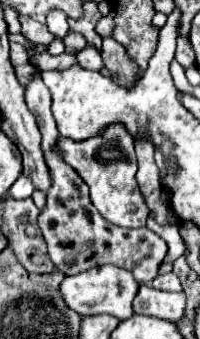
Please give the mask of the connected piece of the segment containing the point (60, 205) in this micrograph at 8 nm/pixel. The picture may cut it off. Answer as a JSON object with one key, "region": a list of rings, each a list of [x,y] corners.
{"region":[[[35,68],[33,80],[25,86],[25,100],[35,118],[39,118],[39,128],[43,134],[43,152],[53,180],[53,186],[47,192],[47,206],[39,216],[39,228],[43,230],[49,248],[49,258],[53,260],[53,264],[67,276],[85,272],[93,266],[115,264],[131,270],[141,284],[149,284],[157,276],[159,264],[163,262],[163,254],[167,252],[167,244],[159,236],[155,236],[155,232],[151,232],[149,228],[127,230],[107,222],[99,214],[99,210],[91,204],[87,184],[79,178],[79,174],[75,174],[75,170],[71,170],[71,166],[59,162],[59,154],[51,150],[51,142],[55,142],[59,132],[55,126],[55,118],[51,114],[51,96],[41,80],[39,68]]]}

